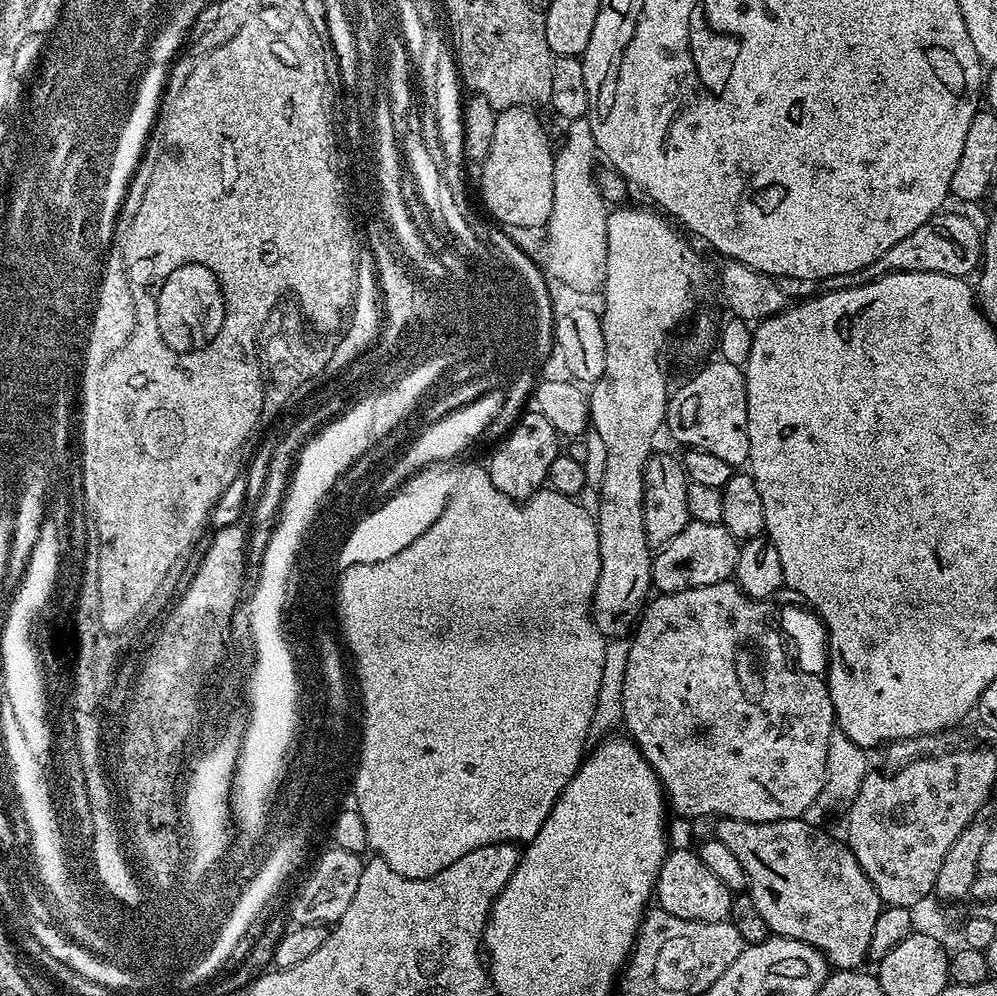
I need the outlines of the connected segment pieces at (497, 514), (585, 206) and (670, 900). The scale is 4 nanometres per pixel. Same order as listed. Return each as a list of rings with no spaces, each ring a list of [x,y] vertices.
[[[487,467],[472,468],[465,474],[464,481],[461,484],[459,481],[455,485],[454,491],[449,497],[440,517],[416,541],[411,542],[400,553],[394,554],[392,558],[386,558],[384,561],[376,561],[368,565],[350,565],[343,570],[339,576],[338,583],[335,585],[336,603],[339,604],[342,614],[346,614],[348,617],[351,636],[354,638],[356,645],[359,647],[359,653],[362,654],[364,659],[366,691],[369,696],[369,747],[366,750],[366,766],[362,770],[359,784],[354,788],[354,794],[356,794],[354,807],[359,812],[362,822],[366,826],[368,848],[371,851],[376,851],[373,853],[379,859],[384,860],[386,866],[390,866],[390,870],[394,870],[394,874],[399,876],[414,878],[415,880],[430,878],[434,874],[446,870],[446,866],[450,866],[450,862],[458,862],[458,858],[462,858],[462,854],[470,854],[470,850],[478,850],[487,844],[514,844],[517,846],[527,844],[528,841],[534,838],[534,834],[538,834],[538,830],[542,830],[542,822],[546,822],[554,802],[558,802],[562,790],[580,768],[582,753],[585,751],[584,743],[587,742],[588,736],[592,739],[592,742],[599,741],[601,738],[607,737],[615,729],[612,727],[615,724],[619,725],[624,719],[622,686],[626,682],[626,661],[630,659],[630,643],[624,638],[612,638],[606,643],[606,637],[601,634],[598,626],[592,621],[592,595],[600,577],[600,547],[598,546],[596,521],[590,518],[589,513],[587,516],[586,513],[580,512],[579,503],[581,501],[579,499],[555,494],[544,495],[537,494],[532,497],[530,502],[511,500],[509,496],[502,494],[492,485]]]
[[[569,120],[564,132],[564,145],[554,152],[554,206],[550,210],[550,218],[546,225],[548,241],[544,244],[544,260],[542,268],[553,281],[565,284],[576,292],[599,293],[604,287],[604,271],[606,270],[606,250],[608,249],[608,231],[606,222],[610,211],[609,205],[602,198],[596,186],[596,172],[592,163],[598,160],[594,134],[590,130],[590,122]]]
[[[689,847],[669,851],[668,855],[664,857],[660,873],[656,879],[654,900],[659,908],[674,914],[674,918],[686,918],[687,920],[697,920],[698,922],[718,922],[719,920],[728,920],[728,911],[732,908],[733,895],[734,893],[702,863],[700,855]]]

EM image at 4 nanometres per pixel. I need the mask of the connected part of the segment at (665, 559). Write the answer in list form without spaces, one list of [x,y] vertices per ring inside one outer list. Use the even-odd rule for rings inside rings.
[[[689,519],[682,534],[674,534],[652,558],[652,587],[657,593],[681,592],[698,586],[710,586],[729,579],[735,573],[740,544],[724,524]]]

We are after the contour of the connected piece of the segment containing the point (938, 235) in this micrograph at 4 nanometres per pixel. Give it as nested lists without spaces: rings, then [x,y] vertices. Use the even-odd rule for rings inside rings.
[[[941,210],[926,222],[922,222],[918,230],[906,234],[906,238],[901,238],[894,246],[890,246],[890,250],[886,250],[886,254],[882,254],[882,258],[875,260],[870,266],[859,268],[850,274],[838,274],[819,281],[819,291],[833,292],[862,286],[891,272],[933,272],[961,278],[971,277],[981,267],[981,229],[976,229],[974,221],[948,211]]]

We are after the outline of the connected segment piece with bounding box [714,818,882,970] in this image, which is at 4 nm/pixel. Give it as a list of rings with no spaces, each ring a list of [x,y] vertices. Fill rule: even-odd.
[[[720,818],[715,824],[715,839],[726,845],[737,856],[738,862],[742,862],[742,870],[746,870],[748,879],[747,895],[754,898],[754,906],[758,906],[771,935],[785,936],[814,946],[824,953],[829,965],[836,970],[856,970],[863,965],[860,963],[868,960],[882,901],[878,890],[874,890],[843,839],[835,840],[830,833],[823,832],[822,827],[808,823],[804,818],[778,822],[742,822]]]

